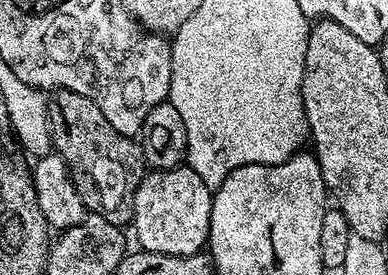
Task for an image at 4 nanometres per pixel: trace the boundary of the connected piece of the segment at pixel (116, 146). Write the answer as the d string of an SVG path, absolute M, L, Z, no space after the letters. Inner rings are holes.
M69 88L51 93L48 121L53 149L66 162L70 178L78 190L78 198L82 198L85 209L91 215L106 218L106 222L121 229L131 225L134 194L146 175L139 143L133 137L118 134L118 130L106 122L102 110L98 110L90 98L74 94Z

